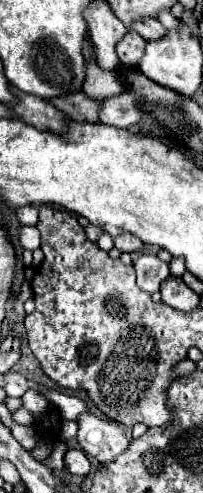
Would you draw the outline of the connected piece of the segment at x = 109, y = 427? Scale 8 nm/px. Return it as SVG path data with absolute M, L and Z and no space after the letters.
M83 412L77 418L77 426L77 442L83 452L91 454L99 464L109 464L129 446L129 438L125 436L121 424L113 420L101 420Z

